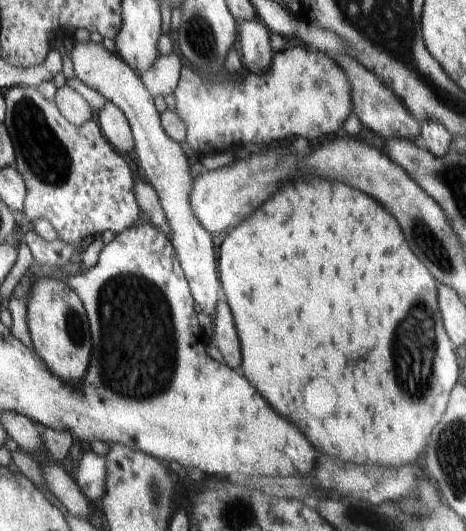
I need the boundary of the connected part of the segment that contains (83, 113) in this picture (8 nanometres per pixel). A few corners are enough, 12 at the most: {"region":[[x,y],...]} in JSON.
{"region":[[70,83],[53,101],[74,126],[92,119],[93,108]]}

